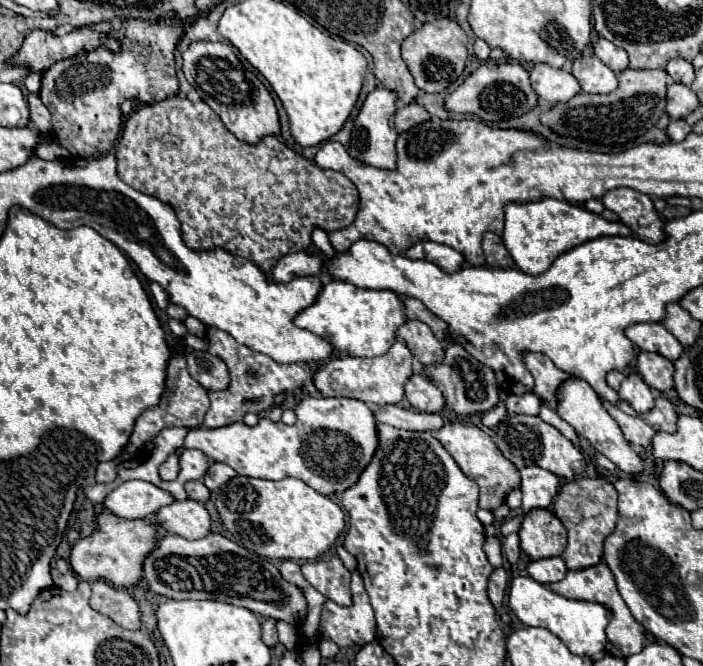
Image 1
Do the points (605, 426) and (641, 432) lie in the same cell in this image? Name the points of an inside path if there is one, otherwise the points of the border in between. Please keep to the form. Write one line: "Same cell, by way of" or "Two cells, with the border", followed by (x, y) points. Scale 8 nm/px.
Two cells, with the border (604, 402), (605, 409), (609, 411), (610, 416), (613, 416), (614, 420), (619, 424), (625, 439), (635, 449), (639, 450)

